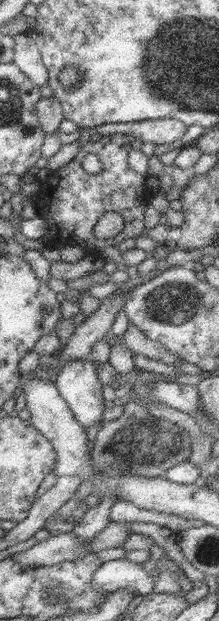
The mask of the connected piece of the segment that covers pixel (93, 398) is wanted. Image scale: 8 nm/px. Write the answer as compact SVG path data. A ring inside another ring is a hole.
M69 360L64 363L59 368L53 384L72 411L76 422L84 430L95 422L102 422L102 386L90 360Z

